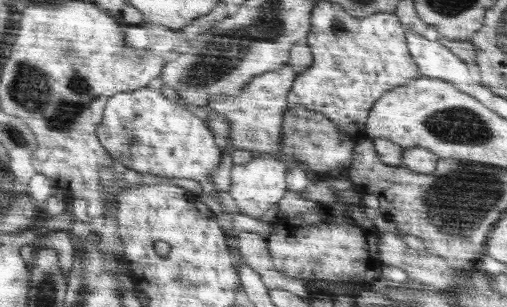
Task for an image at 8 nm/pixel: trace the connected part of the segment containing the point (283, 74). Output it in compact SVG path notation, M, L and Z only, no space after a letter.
M288 63L277 71L263 73L252 79L235 96L215 96L208 103L208 111L225 115L230 120L231 147L255 154L279 155L282 150L284 113L297 73Z

